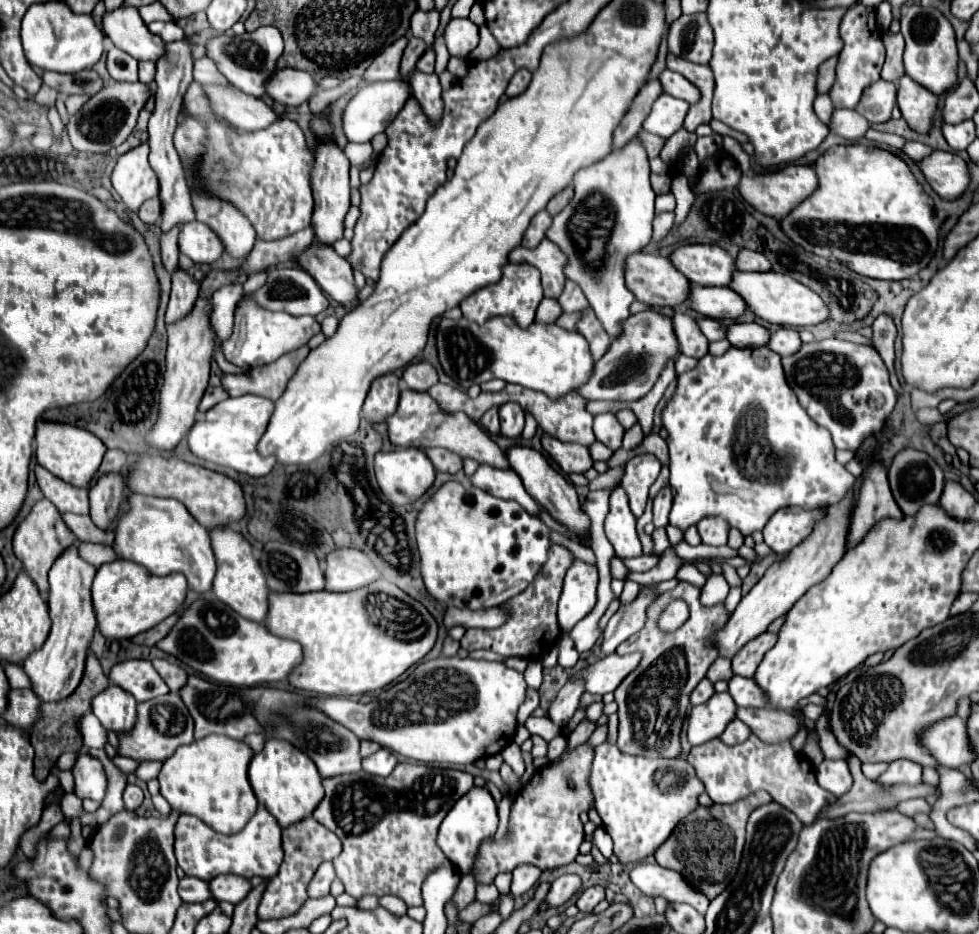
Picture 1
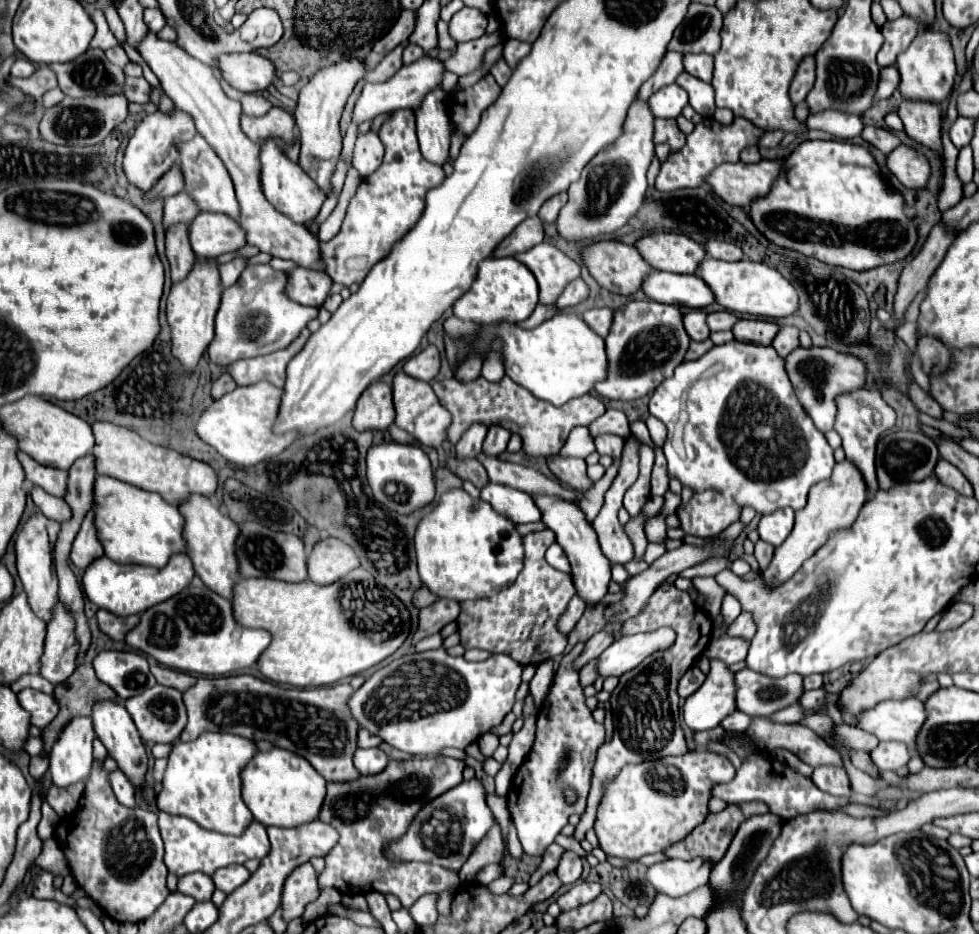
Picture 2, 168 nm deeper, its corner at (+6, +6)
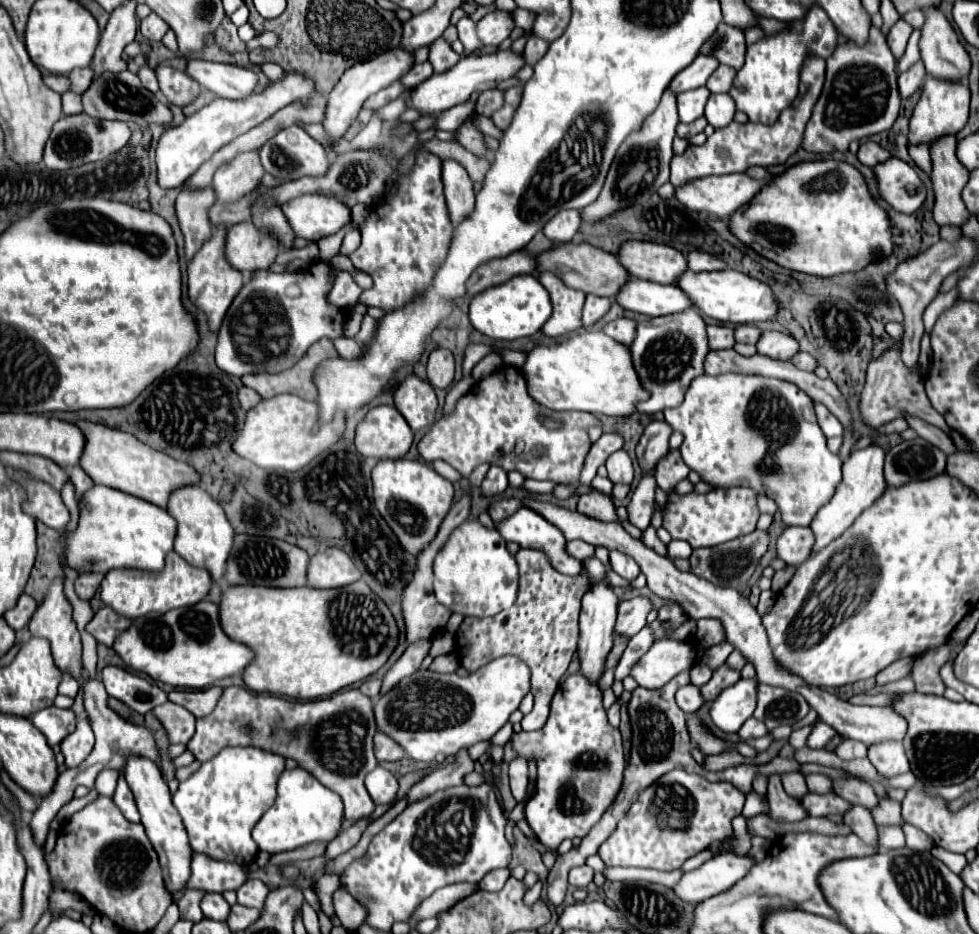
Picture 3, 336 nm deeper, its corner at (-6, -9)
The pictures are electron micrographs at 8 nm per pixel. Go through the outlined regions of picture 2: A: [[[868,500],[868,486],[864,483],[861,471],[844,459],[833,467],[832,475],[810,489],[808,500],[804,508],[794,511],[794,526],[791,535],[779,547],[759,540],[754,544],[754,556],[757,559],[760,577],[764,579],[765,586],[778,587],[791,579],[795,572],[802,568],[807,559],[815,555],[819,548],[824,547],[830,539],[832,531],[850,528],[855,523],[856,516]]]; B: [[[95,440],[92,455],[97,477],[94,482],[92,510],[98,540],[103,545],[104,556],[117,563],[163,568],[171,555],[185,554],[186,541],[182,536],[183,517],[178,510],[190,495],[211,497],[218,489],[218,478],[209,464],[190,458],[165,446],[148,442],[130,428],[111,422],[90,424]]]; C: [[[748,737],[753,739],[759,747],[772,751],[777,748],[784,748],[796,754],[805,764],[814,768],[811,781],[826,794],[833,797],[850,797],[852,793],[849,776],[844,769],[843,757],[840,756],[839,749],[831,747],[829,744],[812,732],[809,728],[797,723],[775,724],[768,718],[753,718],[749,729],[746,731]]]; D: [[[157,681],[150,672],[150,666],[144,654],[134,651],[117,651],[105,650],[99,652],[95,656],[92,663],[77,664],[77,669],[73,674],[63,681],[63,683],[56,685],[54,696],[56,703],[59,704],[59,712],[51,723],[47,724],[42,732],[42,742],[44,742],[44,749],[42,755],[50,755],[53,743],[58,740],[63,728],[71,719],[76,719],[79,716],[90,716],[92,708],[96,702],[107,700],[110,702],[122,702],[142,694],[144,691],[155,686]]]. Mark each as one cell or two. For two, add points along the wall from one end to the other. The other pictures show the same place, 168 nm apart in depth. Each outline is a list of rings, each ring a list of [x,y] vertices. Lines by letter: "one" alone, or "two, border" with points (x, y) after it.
A: two, border (776, 547), (770, 562), (762, 572)
B: two, border (97, 475), (104, 474), (115, 477), (142, 489), (158, 493), (169, 503), (177, 507)
C: two, border (843, 768), (822, 764), (814, 769)
D: two, border (92, 663), (95, 674), (121, 699)

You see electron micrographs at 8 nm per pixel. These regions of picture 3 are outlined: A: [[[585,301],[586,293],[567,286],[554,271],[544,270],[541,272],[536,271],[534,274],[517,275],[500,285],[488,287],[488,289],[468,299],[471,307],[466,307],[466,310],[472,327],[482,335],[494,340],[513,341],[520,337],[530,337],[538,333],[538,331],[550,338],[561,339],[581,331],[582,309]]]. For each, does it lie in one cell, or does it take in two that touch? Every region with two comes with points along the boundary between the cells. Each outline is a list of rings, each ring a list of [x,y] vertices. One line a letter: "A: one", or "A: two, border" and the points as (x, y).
A: two, border (534, 274), (534, 277), (549, 295), (552, 307), (552, 313), (542, 325), (542, 331)

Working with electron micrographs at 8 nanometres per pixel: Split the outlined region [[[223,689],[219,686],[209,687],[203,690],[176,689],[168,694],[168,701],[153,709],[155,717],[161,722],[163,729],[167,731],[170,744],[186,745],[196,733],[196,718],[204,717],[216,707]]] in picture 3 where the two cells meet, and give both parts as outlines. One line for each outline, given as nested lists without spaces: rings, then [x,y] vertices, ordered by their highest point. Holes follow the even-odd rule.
[[[219,686],[209,687],[203,690],[176,689],[168,694],[168,700],[185,707],[195,718],[204,717],[216,707],[223,689]]]
[[[166,701],[153,709],[155,717],[167,731],[170,744],[186,745],[196,733],[196,718],[185,707]]]

